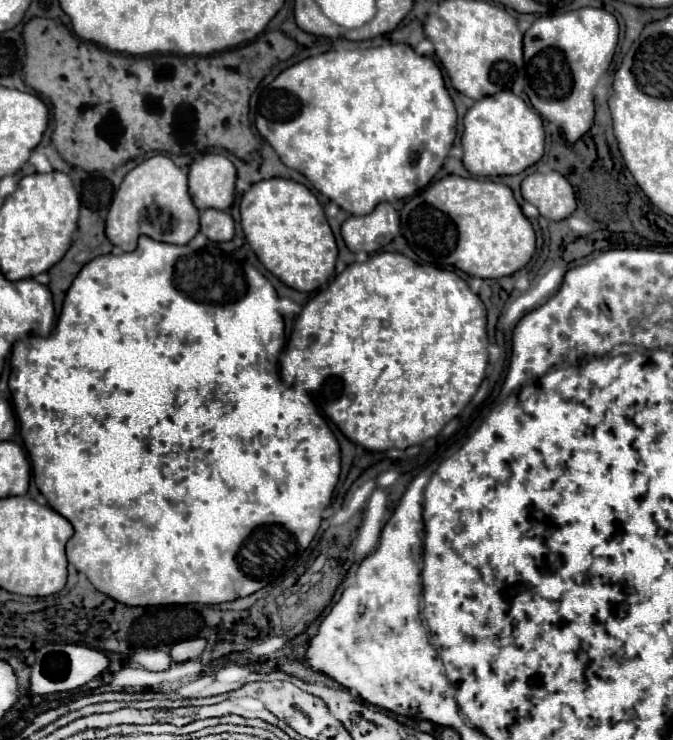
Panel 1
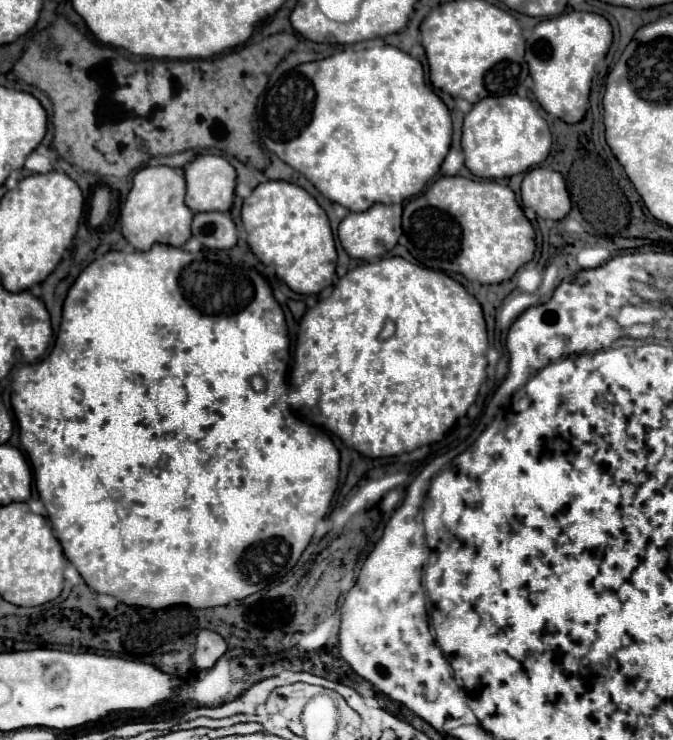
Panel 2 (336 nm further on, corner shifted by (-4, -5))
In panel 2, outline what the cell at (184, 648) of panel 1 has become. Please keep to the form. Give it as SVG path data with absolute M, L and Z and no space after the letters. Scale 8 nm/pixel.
M200 631L198 641L196 641L196 653L194 653L194 663L198 669L210 669L224 653L228 645L226 641L214 633L214 631Z

